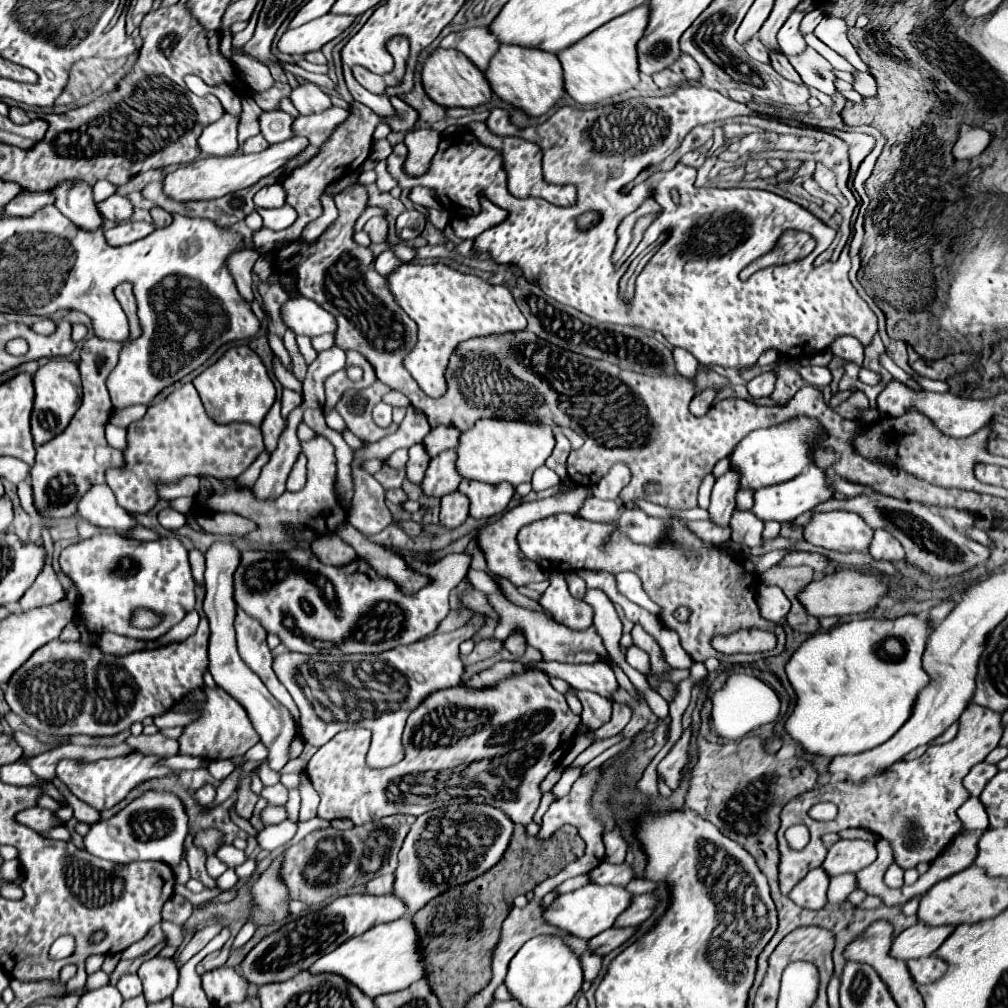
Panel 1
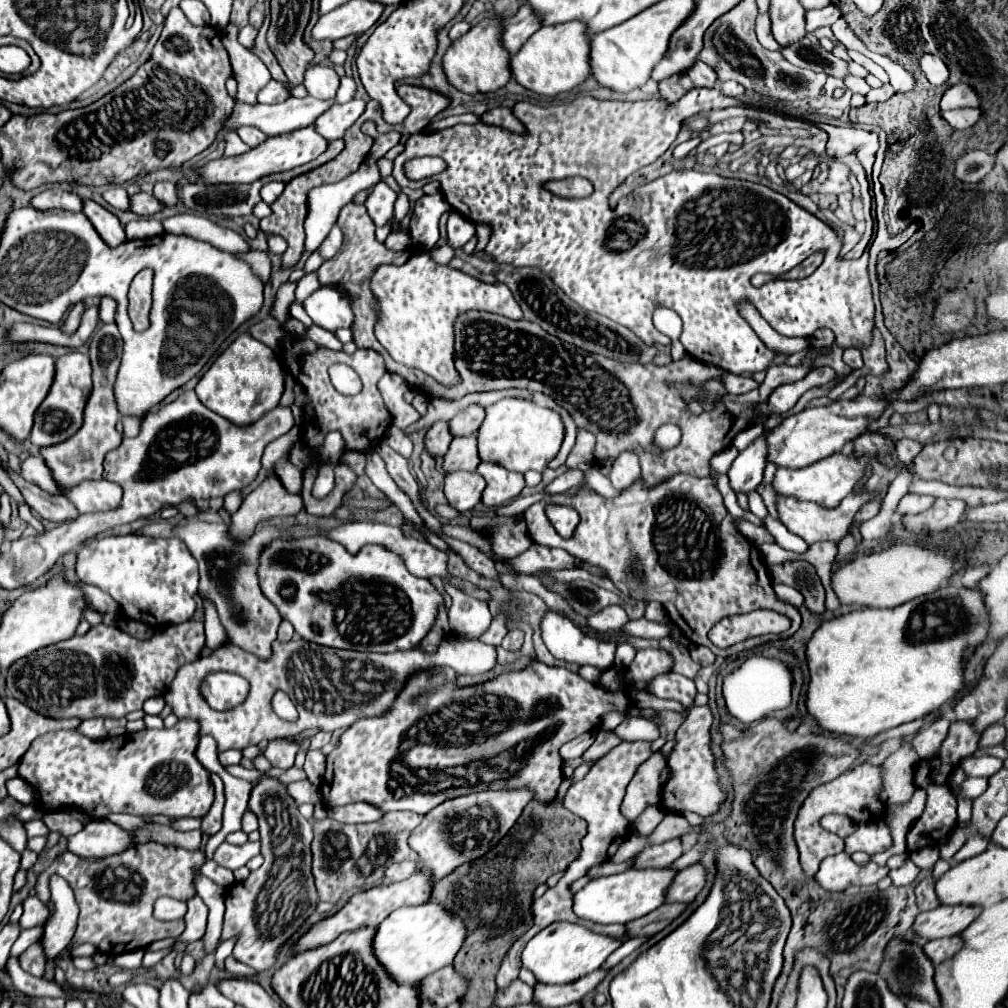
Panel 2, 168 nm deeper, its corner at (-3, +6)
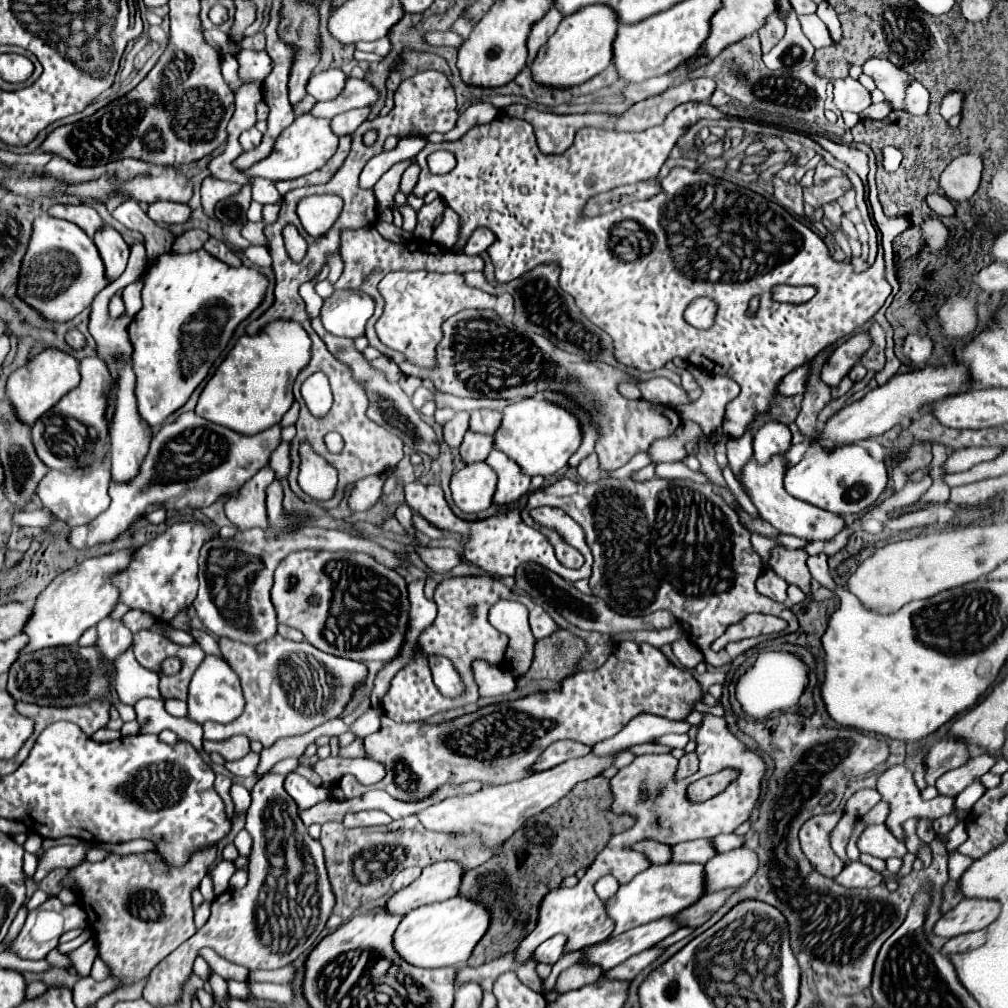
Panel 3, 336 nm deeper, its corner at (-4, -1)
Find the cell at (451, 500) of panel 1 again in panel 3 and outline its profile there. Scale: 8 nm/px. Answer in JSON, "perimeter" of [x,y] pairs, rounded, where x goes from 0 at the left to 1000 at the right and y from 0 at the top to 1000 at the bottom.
{"perimeter":[[[467,459],[447,473],[447,489],[451,501],[459,509],[475,509],[487,501],[493,471],[483,459]]]}

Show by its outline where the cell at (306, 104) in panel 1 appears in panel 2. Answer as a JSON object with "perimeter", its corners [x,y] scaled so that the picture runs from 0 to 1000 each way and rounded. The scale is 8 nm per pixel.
{"perimeter":[[[312,63],[304,69],[302,85],[308,91],[308,95],[312,95],[312,97],[317,97],[317,99],[331,97],[335,83],[337,83],[337,75],[331,71],[331,67]]]}

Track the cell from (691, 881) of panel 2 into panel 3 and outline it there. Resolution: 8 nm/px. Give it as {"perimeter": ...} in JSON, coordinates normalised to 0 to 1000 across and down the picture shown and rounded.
{"perimeter":[[[727,842],[699,856],[699,886],[723,882],[739,876],[751,864],[751,848],[745,842]]]}

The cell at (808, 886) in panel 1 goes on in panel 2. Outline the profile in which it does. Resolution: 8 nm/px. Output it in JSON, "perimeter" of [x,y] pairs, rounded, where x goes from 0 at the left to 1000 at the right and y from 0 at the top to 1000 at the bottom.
{"perimeter":[[[833,845],[833,847],[827,847],[827,849],[821,849],[815,853],[813,857],[813,863],[812,867],[808,869],[810,875],[813,875],[813,879],[817,879],[821,885],[835,885],[839,883],[841,879],[863,879],[863,877],[869,877],[871,873],[875,873],[877,869],[881,869],[881,859],[871,859],[869,855],[859,855],[857,859],[849,857],[839,845]]]}

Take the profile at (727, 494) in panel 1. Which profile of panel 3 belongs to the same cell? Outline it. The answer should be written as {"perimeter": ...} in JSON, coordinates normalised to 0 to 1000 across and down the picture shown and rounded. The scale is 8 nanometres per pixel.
{"perimeter":[[[759,420],[759,424],[747,430],[747,453],[753,461],[759,461],[769,451],[777,451],[785,443],[785,428],[779,420]]]}

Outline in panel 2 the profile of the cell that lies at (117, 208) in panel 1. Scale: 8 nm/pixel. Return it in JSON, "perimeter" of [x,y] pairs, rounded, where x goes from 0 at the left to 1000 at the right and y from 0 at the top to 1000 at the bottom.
{"perimeter":[[[137,190],[131,194],[131,210],[139,212],[139,214],[151,214],[155,210],[159,210],[163,206],[161,200],[155,200],[155,196],[151,192],[145,190]]]}

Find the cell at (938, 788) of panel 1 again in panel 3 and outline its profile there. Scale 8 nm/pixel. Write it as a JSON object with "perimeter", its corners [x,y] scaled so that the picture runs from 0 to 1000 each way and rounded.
{"perimeter":[[[828,803],[824,807],[807,809],[793,824],[795,842],[803,856],[814,866],[816,870],[826,870],[836,862],[836,854],[828,848],[822,834],[822,824],[830,818],[830,814],[836,811],[836,803]]]}

